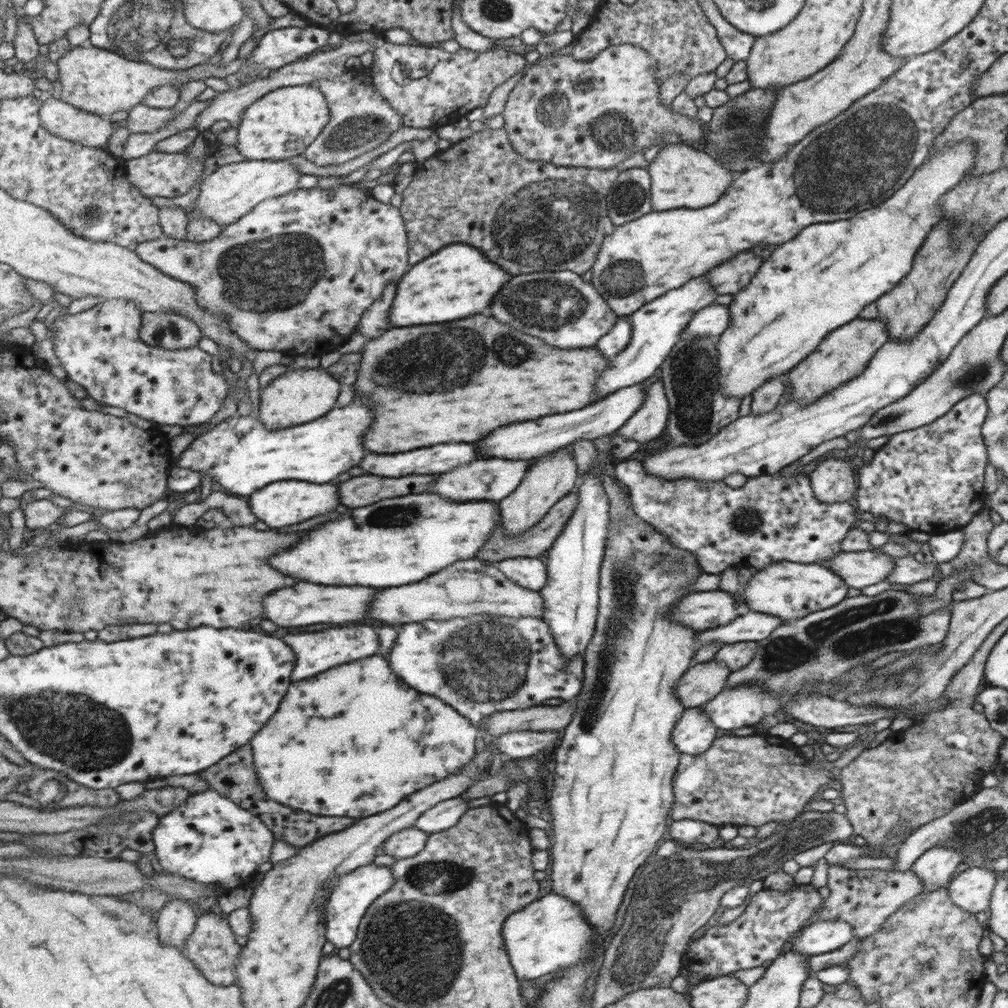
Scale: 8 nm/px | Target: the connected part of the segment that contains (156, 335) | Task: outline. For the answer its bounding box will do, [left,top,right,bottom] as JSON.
[141,312,204,350]

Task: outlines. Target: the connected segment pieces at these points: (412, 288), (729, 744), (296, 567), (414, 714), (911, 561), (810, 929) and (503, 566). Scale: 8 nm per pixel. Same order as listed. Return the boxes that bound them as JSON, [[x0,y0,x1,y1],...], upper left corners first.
[[387,244,507,327],[670,734,829,826],[271,494,500,586],[250,656,479,819],[885,555,935,584],[792,920,853,956],[496,557,546,592]]

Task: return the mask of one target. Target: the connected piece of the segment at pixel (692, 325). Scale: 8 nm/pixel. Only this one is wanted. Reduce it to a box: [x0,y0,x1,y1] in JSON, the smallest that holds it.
[682,304,730,338]

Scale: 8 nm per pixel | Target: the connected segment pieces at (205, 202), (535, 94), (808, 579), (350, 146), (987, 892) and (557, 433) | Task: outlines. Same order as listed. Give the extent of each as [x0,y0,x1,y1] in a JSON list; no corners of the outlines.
[[188,159,301,228],[501,44,701,169],[743,560,848,622],[306,69,403,167],[945,866,997,914],[477,378,653,460]]

